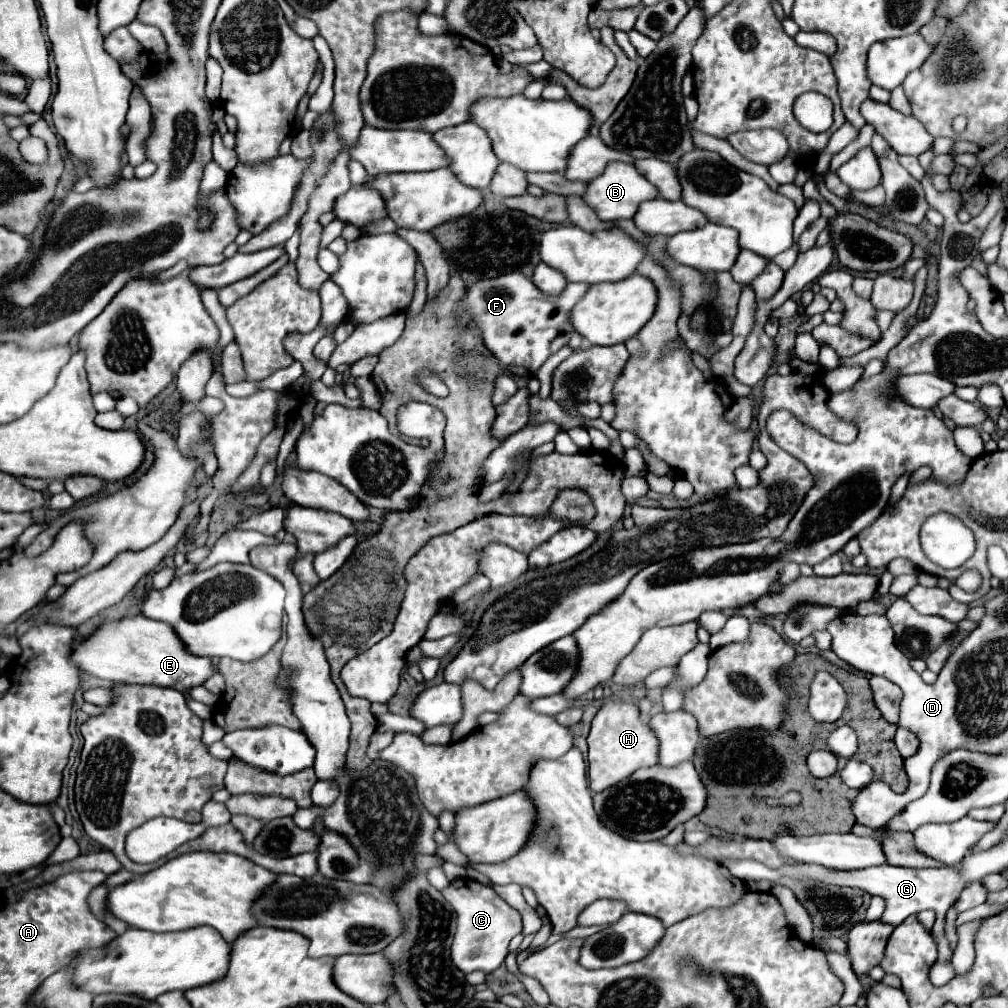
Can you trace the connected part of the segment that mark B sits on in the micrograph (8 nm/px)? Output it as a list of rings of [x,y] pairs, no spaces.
[[[611,161],[603,175],[595,177],[593,181],[589,181],[587,193],[583,195],[583,199],[593,207],[593,211],[597,213],[597,217],[601,221],[631,219],[637,213],[637,207],[643,201],[657,199],[657,197],[659,197],[657,187],[651,185],[633,165],[627,165],[627,163],[621,163],[621,161]]]

